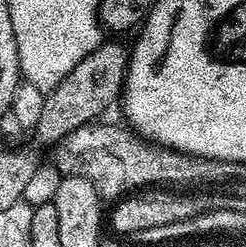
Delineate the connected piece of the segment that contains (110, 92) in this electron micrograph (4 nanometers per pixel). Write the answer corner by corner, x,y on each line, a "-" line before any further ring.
104,40
86,60
78,60
72,71
63,78
53,90
44,95
42,108
42,121
38,127
38,134
55,142
73,132
76,128
88,122
97,121
100,114
112,101
121,97
124,88
124,77
128,71
128,56
130,53
127,45
123,46
120,40

